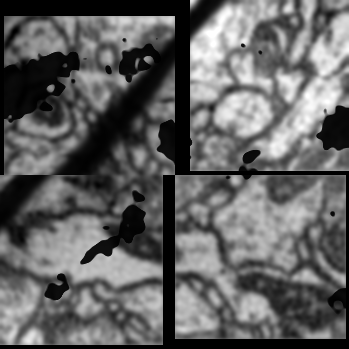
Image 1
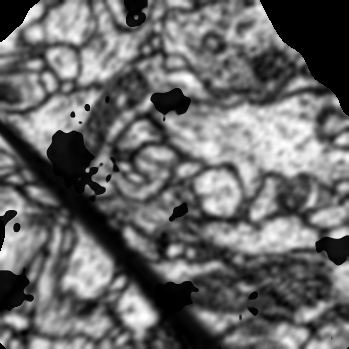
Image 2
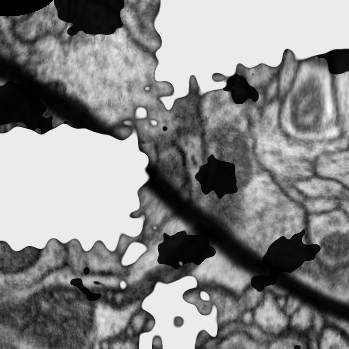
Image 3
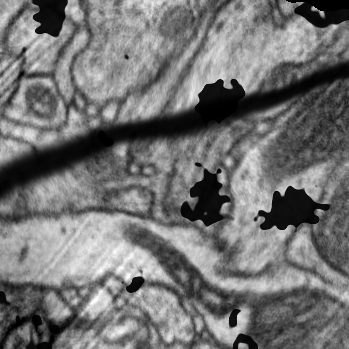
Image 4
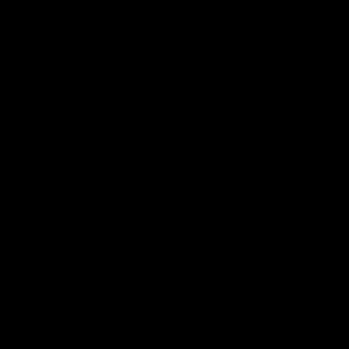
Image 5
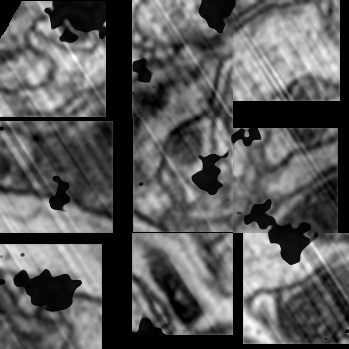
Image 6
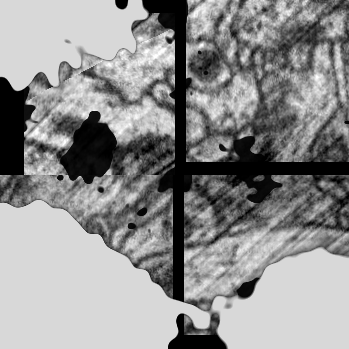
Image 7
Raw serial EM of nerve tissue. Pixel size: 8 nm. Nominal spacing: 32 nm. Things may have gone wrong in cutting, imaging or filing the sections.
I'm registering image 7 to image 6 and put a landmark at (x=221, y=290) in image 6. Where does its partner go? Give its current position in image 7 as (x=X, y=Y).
(x=121, y=103)

